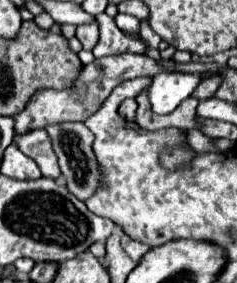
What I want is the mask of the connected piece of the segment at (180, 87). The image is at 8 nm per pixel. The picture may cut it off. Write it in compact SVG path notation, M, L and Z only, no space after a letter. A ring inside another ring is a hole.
M171 72L163 76L155 76L149 90L149 106L155 114L169 114L173 112L185 98L193 94L197 84L201 82L199 74L183 74L183 72Z

